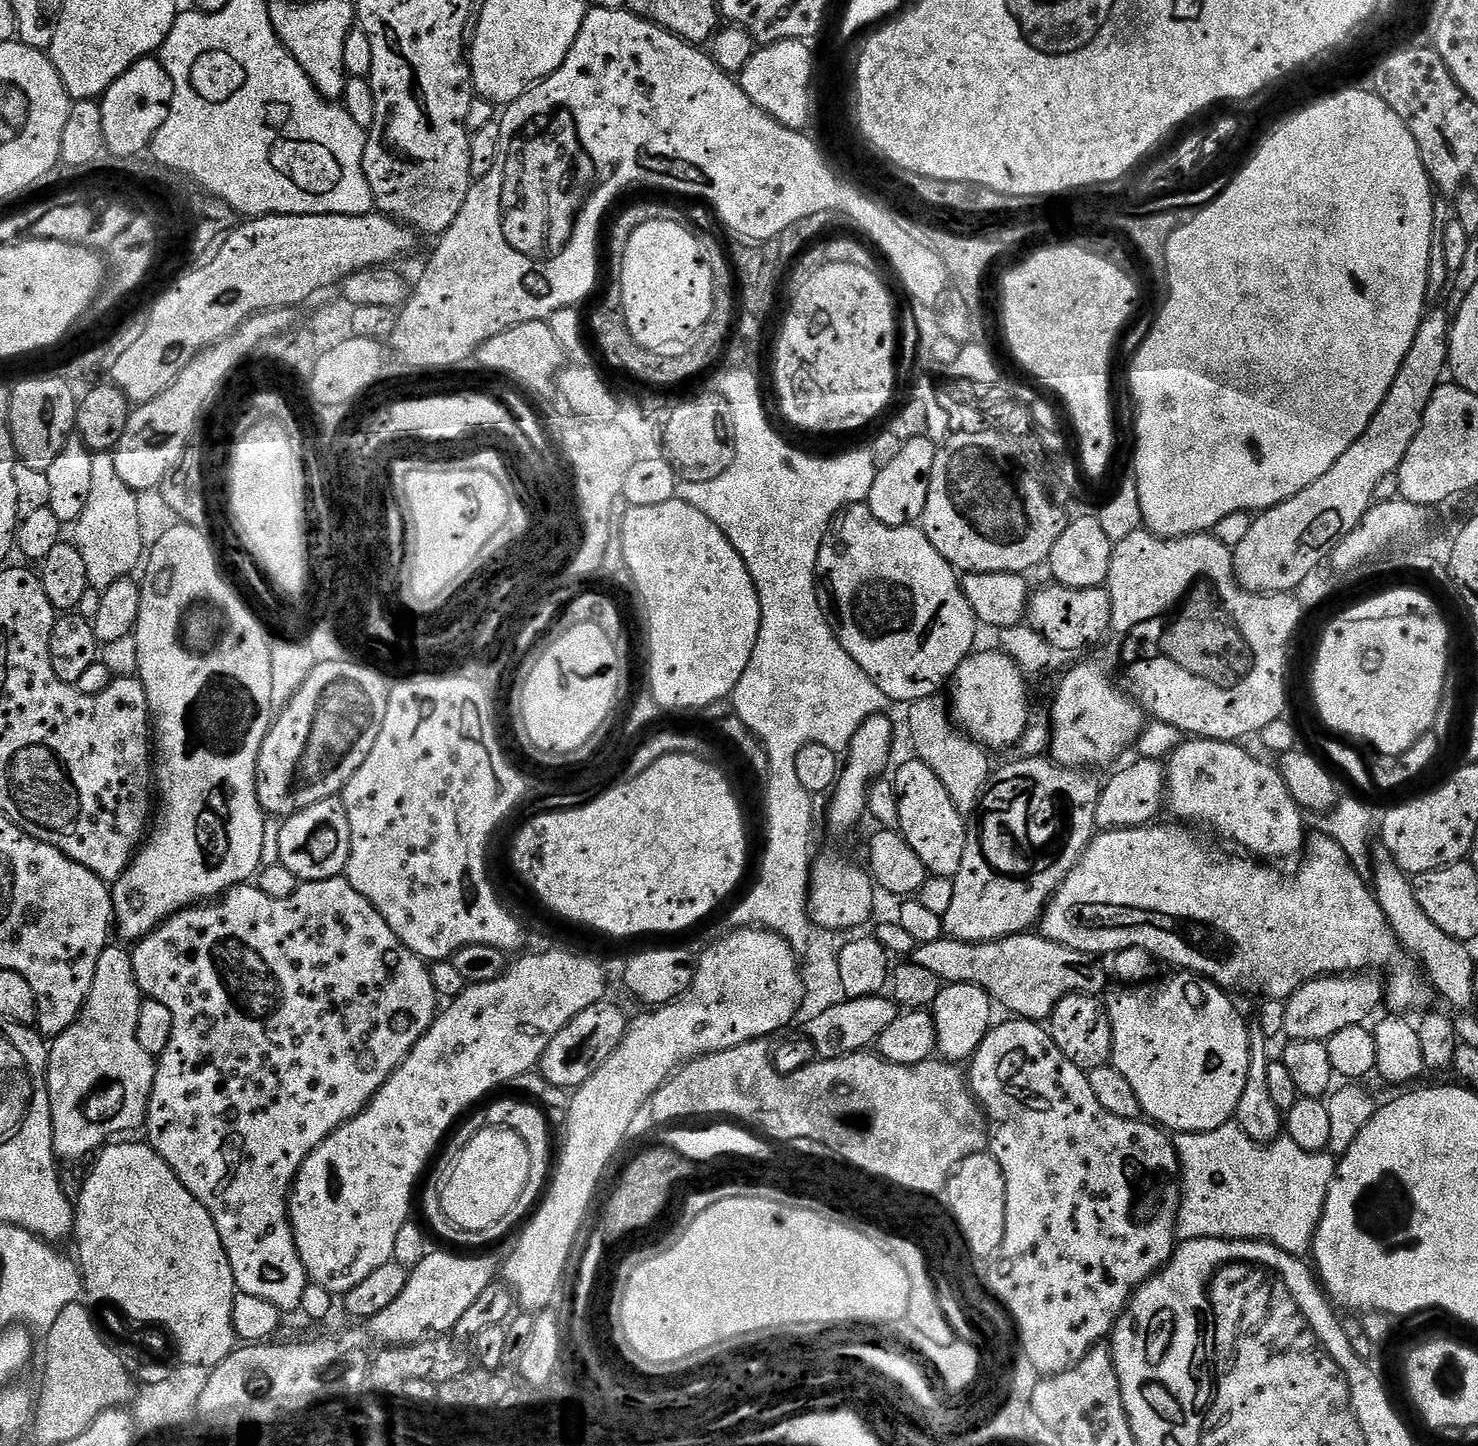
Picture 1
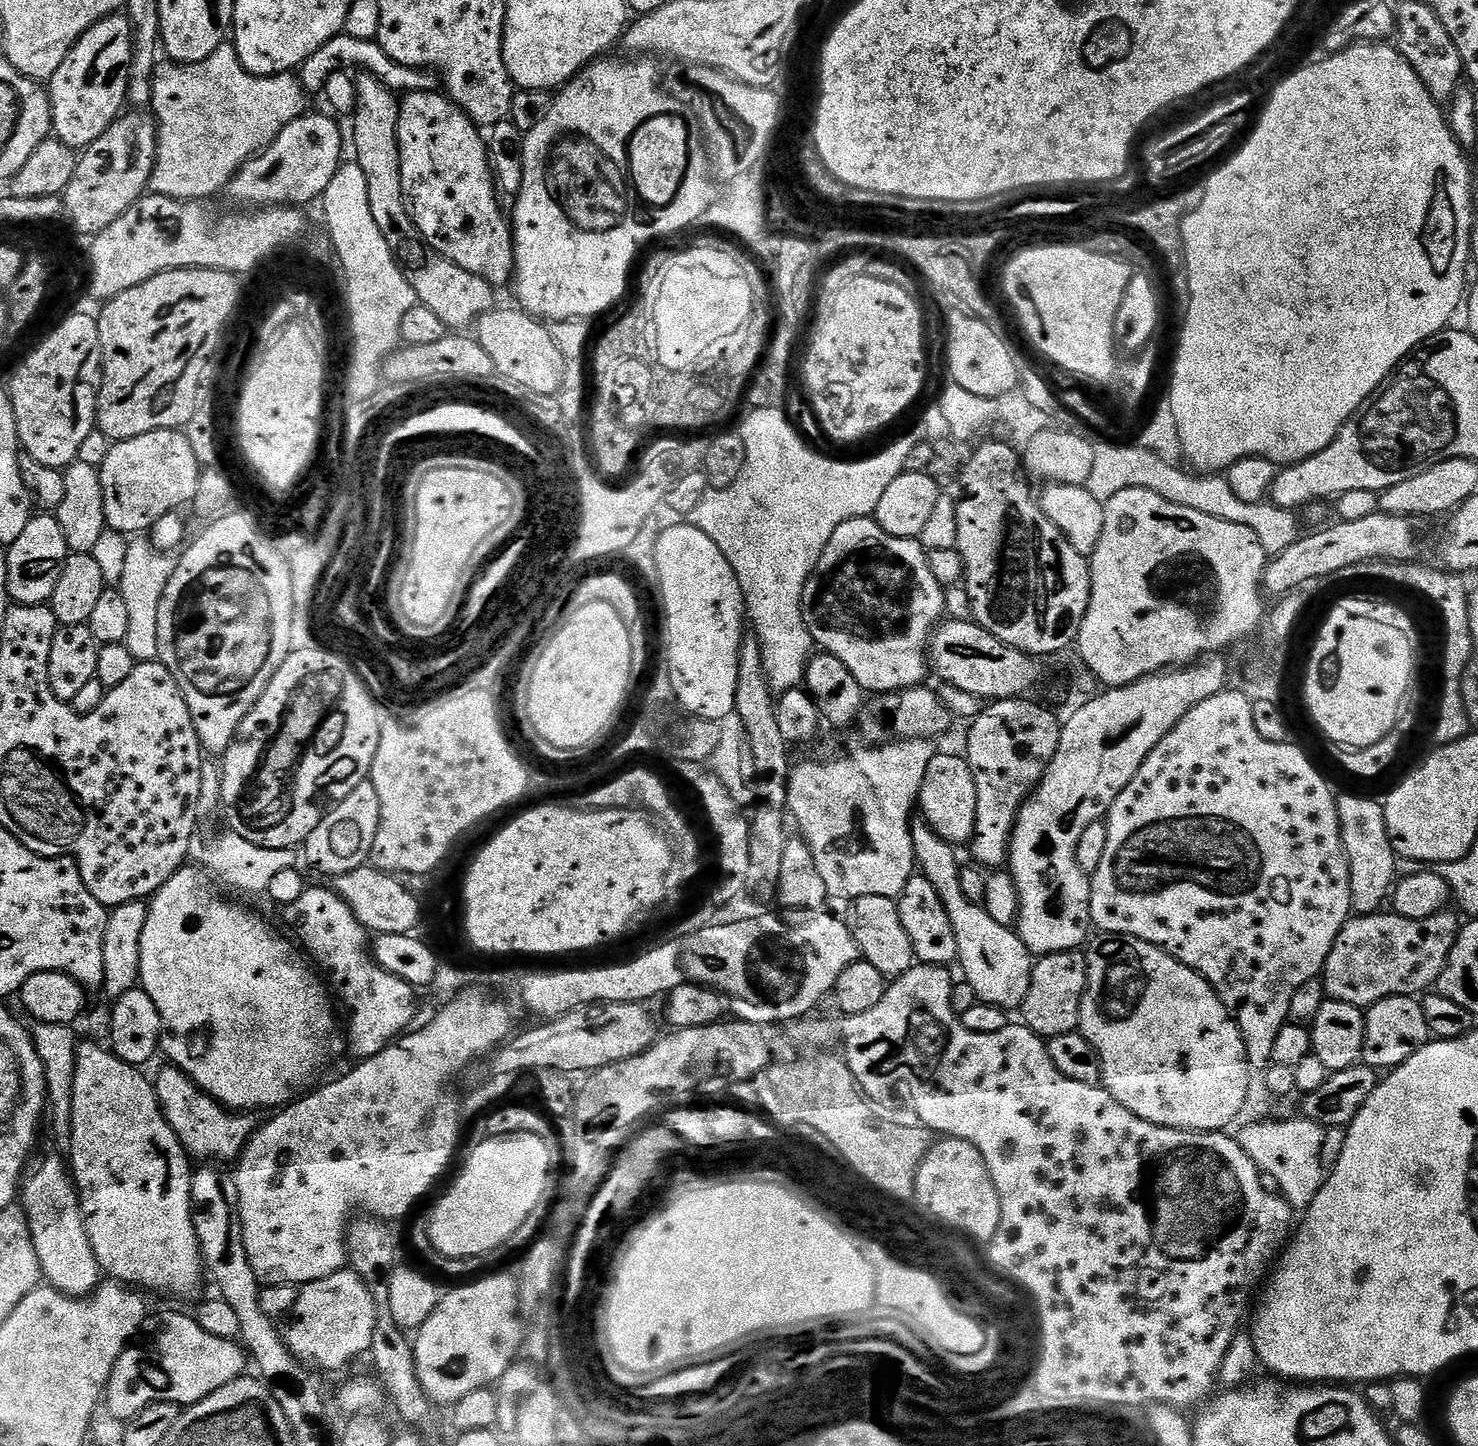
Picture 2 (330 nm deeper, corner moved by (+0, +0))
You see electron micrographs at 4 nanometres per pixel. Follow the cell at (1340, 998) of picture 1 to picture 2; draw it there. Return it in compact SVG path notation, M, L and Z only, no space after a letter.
M1452 910L1421 920L1384 915L1356 914L1342 926L1322 973L1324 991L1331 999L1367 1010L1391 996L1419 997L1439 981L1462 920Z

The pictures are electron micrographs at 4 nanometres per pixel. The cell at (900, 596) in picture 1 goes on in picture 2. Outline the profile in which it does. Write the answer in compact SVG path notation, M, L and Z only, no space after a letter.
M863 516L842 522L842 526L834 530L834 538L826 542L826 550L822 550L822 558L802 594L802 618L813 641L844 663L865 693L901 692L921 687L927 681L924 679L928 672L930 676L930 641L946 616L945 591L945 585L934 578L928 552L919 539L894 538L886 534L875 519Z

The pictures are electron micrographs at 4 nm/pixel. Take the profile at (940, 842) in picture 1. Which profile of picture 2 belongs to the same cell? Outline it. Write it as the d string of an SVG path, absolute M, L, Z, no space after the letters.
M941 751L926 769L918 801L923 820L938 833L945 842L953 846L967 845L976 835L978 822L978 790L974 786L972 767L963 755L951 756Z

